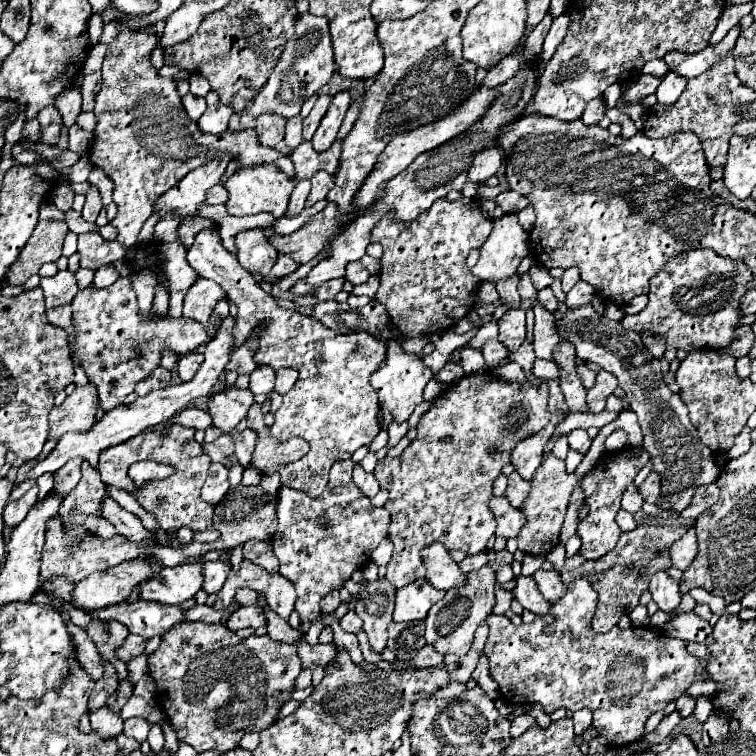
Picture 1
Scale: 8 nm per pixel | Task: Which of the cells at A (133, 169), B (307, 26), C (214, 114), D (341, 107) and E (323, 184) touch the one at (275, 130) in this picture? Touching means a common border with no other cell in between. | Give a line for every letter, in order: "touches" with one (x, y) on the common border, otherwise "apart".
A: touches (259, 142)
B: touches (269, 113)
C: apart
D: apart
E: apart

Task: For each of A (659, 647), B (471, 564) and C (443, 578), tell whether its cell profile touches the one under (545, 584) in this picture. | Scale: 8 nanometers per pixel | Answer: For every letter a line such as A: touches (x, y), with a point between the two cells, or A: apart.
A: touches (561, 596)
B: apart
C: apart

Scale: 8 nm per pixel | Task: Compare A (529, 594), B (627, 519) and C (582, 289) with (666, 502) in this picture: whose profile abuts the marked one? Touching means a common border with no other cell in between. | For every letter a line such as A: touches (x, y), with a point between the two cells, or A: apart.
A: apart
B: apart
C: touches (578, 307)

